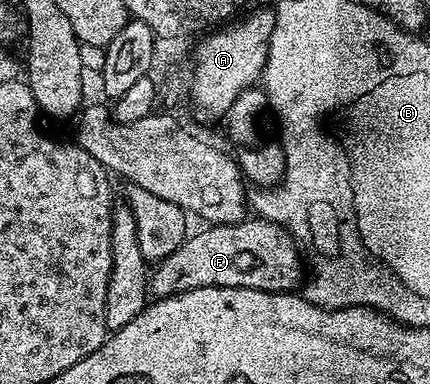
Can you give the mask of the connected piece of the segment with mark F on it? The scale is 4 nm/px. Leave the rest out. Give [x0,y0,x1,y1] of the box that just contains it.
[149,217,306,298]

